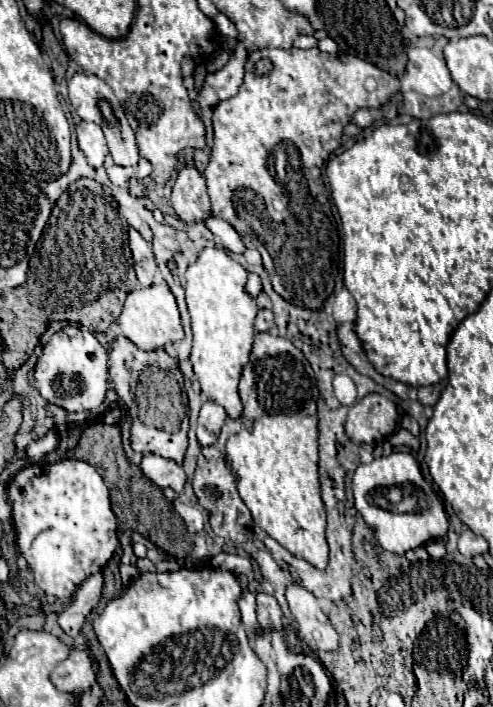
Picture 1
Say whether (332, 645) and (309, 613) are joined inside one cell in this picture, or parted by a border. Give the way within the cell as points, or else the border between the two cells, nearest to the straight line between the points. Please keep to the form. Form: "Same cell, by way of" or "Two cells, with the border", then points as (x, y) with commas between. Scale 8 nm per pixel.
Same cell, by way of (325, 634), (316, 624)

